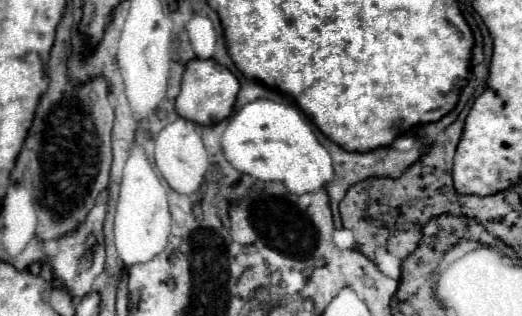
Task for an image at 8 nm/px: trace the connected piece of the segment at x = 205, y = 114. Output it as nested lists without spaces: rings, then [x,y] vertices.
[[[191,60],[183,72],[181,92],[175,100],[175,110],[181,118],[191,120],[201,126],[211,126],[223,122],[235,108],[239,94],[239,80],[215,60]]]

